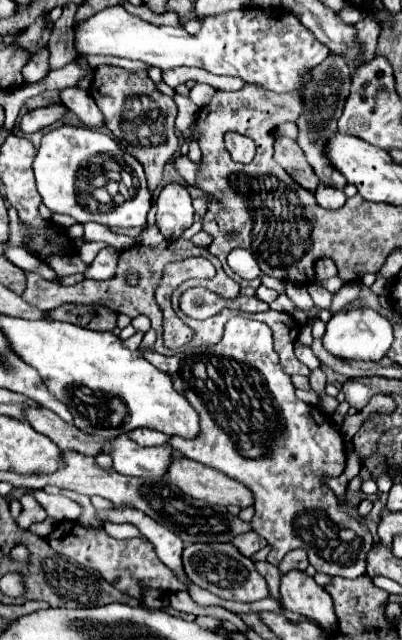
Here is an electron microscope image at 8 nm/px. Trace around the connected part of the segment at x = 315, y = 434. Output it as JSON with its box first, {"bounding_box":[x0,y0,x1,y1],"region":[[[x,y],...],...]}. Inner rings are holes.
{"bounding_box":[140,318,374,578],"region":[[[232,318],[224,328],[224,340],[212,348],[196,348],[196,356],[192,358],[166,358],[150,348],[140,350],[140,354],[172,378],[174,388],[186,396],[200,416],[198,436],[190,440],[170,436],[168,444],[176,452],[228,474],[254,494],[256,514],[252,518],[252,530],[266,538],[272,546],[272,552],[268,554],[270,564],[278,566],[290,550],[304,548],[316,572],[340,578],[358,578],[366,572],[366,554],[374,544],[372,536],[366,524],[338,508],[336,494],[322,484],[322,476],[340,476],[344,472],[346,454],[342,436],[330,428],[330,418],[322,410],[318,412],[316,406],[294,396],[290,376],[282,372],[278,354],[272,348],[272,330],[264,322]]]}

